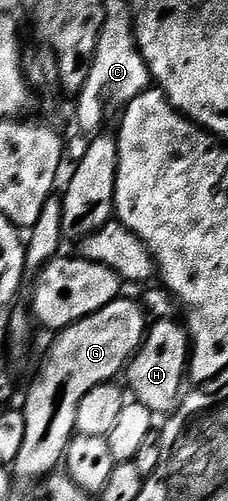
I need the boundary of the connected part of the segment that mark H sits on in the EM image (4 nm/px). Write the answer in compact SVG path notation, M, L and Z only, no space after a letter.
M176 318L159 319L148 324L145 340L140 350L129 360L127 376L128 390L133 390L132 398L136 402L147 405L154 416L165 417L176 411L178 402L187 383L191 340L184 326L177 324Z

